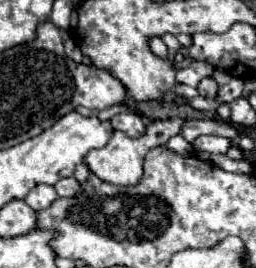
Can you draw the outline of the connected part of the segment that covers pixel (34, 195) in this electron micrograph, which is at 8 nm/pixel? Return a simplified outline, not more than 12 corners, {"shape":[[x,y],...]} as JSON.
{"shape":[[47,184],[35,186],[25,202],[35,210],[49,208],[57,192]]}

